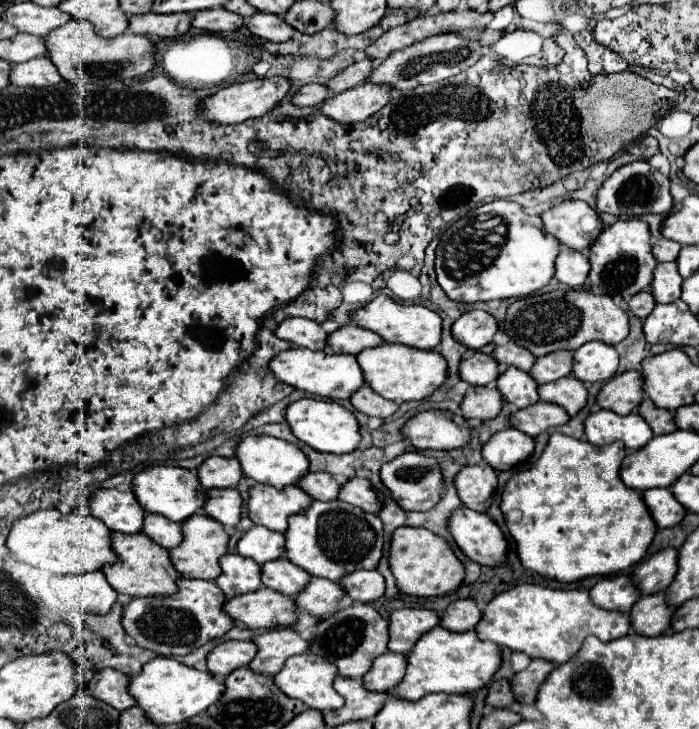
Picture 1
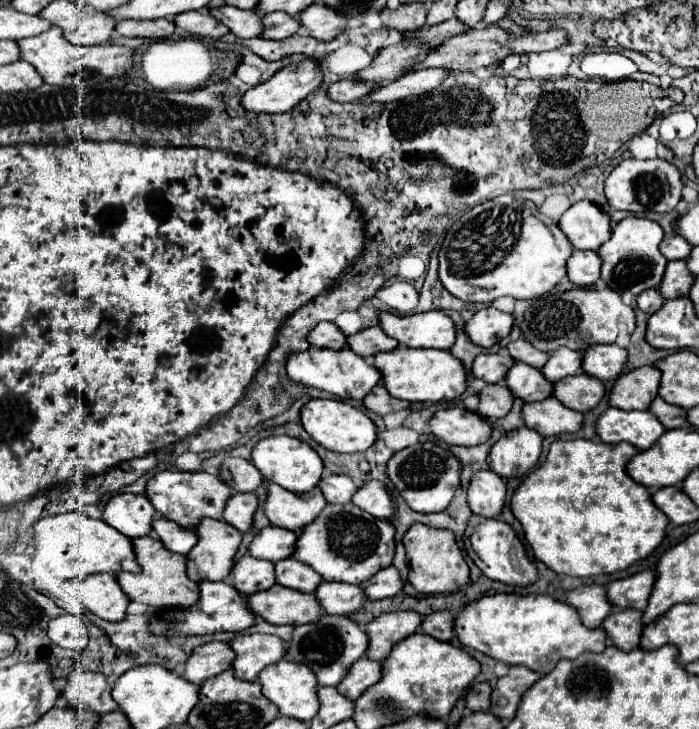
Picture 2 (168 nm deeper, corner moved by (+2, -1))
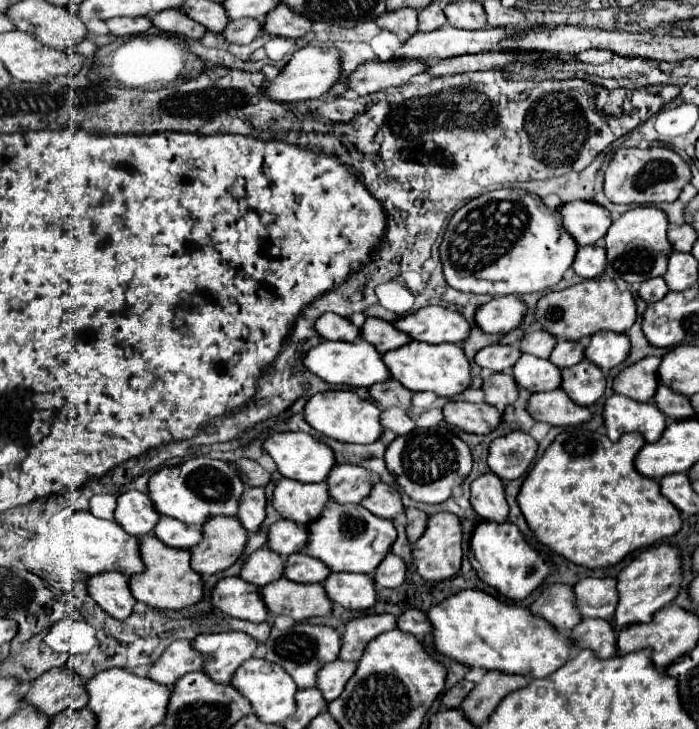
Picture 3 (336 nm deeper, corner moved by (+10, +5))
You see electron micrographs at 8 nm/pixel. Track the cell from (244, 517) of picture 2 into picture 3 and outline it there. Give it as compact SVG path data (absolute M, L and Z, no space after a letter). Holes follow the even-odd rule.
M248 487L244 491L242 501L240 501L238 519L250 533L256 533L260 529L260 525L266 519L266 491L264 491L264 487Z

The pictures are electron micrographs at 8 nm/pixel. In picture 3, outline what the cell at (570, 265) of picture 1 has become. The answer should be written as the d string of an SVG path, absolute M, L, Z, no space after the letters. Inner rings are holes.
M602 243L580 247L572 267L574 267L576 275L580 275L584 279L594 279L594 277L602 275L606 269L606 247Z

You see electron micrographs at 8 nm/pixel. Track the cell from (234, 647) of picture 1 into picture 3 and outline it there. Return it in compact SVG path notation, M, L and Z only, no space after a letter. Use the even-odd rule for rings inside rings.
M174 641L156 663L152 663L148 677L156 683L172 687L182 675L190 671L200 671L204 657L196 653L190 641Z

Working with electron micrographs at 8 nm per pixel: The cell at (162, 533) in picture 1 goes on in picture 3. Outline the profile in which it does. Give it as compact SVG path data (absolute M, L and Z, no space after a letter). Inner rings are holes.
M162 517L162 521L154 529L156 537L166 543L168 547L178 547L178 549L192 549L202 541L202 529L200 527L190 527L178 519L172 517Z

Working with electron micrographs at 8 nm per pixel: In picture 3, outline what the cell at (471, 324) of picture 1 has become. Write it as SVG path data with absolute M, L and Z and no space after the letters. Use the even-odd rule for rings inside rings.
M504 295L476 311L476 325L486 333L508 333L522 323L526 311L528 307L518 295Z

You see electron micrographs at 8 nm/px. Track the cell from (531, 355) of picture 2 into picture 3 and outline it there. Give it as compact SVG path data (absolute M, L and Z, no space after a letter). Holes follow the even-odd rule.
M534 331L534 333L528 333L522 339L520 349L522 349L522 353L530 353L530 355L536 355L536 357L548 359L556 343L558 343L558 339L550 337L550 333L546 333L546 331Z

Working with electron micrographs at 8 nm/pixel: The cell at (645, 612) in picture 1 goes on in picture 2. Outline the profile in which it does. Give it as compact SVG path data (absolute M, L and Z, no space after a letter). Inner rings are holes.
M616 609L612 611L602 627L606 629L608 637L612 639L612 645L616 645L622 651L632 651L640 647L640 633L644 629L642 613L634 609Z

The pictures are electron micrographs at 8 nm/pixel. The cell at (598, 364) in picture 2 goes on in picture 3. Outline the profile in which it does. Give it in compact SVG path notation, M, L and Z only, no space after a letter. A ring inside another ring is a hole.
M598 331L586 347L586 359L608 371L620 365L630 355L630 339L624 333Z

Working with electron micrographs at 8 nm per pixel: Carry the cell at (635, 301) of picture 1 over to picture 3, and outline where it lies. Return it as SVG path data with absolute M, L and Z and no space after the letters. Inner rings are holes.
M654 277L654 279L650 279L650 281L640 283L638 295L640 295L644 301L652 303L652 301L660 301L668 291L670 291L670 289L668 289L666 281L664 281L662 277Z

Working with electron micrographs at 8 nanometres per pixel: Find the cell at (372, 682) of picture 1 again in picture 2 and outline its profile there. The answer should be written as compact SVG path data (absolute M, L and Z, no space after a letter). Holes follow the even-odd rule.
M362 657L350 667L348 675L338 685L338 691L348 699L356 701L368 687L372 687L372 683L378 683L380 677L382 677L382 663Z

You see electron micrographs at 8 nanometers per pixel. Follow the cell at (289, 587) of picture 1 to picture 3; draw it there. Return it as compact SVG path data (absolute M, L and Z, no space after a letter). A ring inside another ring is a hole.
M294 553L286 559L286 569L284 575L290 581L296 583L320 583L324 581L332 571L328 569L326 563L318 561L316 557L304 555L304 553Z

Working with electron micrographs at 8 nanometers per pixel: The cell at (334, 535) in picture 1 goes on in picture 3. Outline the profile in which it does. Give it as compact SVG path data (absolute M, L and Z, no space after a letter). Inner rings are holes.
M330 501L322 517L308 525L310 537L306 553L324 561L332 571L350 571L372 575L380 561L390 553L392 543L396 541L396 529L390 519L372 515L362 505L342 505Z

